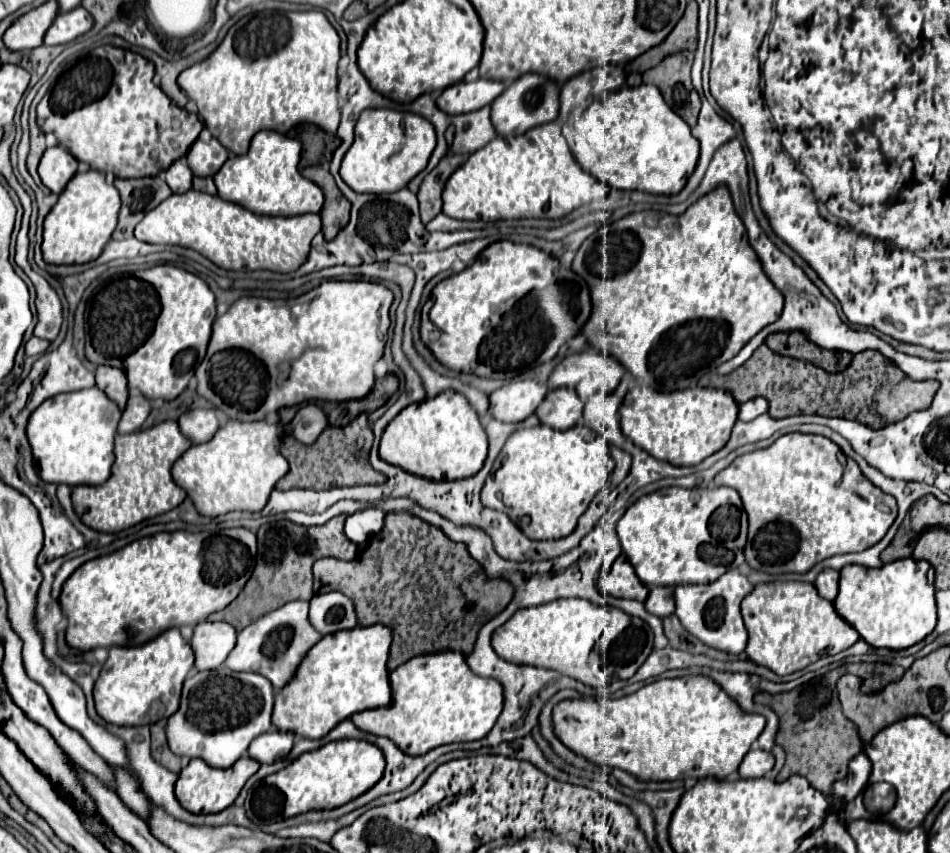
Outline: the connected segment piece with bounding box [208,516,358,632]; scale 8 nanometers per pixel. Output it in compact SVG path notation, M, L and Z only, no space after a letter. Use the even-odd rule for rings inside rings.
M336 516L328 520L324 526L298 526L288 520L278 520L272 524L260 526L256 532L258 536L258 554L256 554L256 566L250 576L250 580L244 584L242 592L232 600L222 612L210 614L208 620L224 620L232 624L238 632L252 624L256 618L262 618L264 614L280 608L282 604L290 600L310 600L314 596L312 592L312 564L318 558L332 556L342 560L354 560L356 556L356 544L350 542L342 528L344 528L346 516Z

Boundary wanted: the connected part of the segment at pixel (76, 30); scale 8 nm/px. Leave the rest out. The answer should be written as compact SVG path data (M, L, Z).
M82 6L70 10L70 12L60 12L56 16L56 20L52 22L52 26L48 28L46 36L44 36L44 44L48 46L56 46L56 44L68 44L74 38L86 34L92 28L94 20L90 16L88 10L84 10Z

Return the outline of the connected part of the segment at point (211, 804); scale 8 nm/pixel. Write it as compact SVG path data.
M242 756L240 760L234 762L232 768L226 768L226 770L212 768L206 762L202 762L200 758L196 758L196 760L190 760L180 770L174 792L176 792L176 798L182 804L182 808L186 808L192 814L214 814L214 812L222 812L224 808L228 808L236 800L236 796L242 790L244 782L254 772L258 772L258 768L260 768L260 764L256 760L252 760L250 756Z

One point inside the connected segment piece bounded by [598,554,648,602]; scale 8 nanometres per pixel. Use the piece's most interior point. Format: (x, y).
(621, 582)

